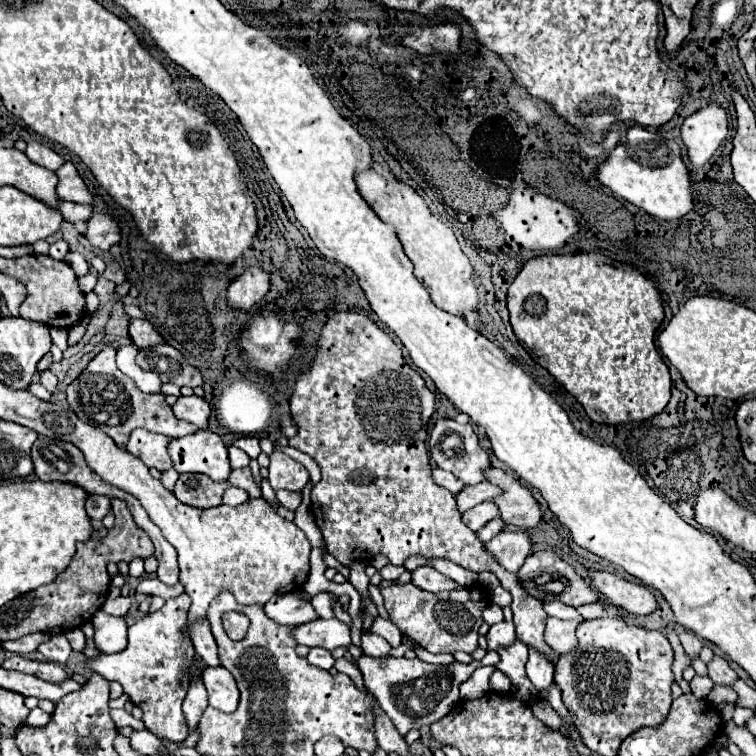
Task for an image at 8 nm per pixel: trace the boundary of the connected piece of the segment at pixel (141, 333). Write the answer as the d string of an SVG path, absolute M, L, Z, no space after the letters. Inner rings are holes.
M131 320L129 334L131 334L131 340L139 348L151 348L151 346L157 346L157 344L165 344L159 330L153 324L145 322L145 320Z

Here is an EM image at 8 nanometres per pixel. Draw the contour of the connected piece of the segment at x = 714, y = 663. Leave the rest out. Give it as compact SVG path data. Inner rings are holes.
M713 656L713 660L707 664L707 676L715 682L715 684L725 684L731 686L731 682L737 680L735 670L729 666L729 662L721 656Z

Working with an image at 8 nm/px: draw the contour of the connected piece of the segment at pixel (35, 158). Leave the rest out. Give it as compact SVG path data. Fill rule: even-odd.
M29 142L25 154L27 154L27 158L31 162L35 162L35 164L47 168L47 170L57 170L65 162L57 152L53 152L51 148L47 148L47 146L39 144L39 142Z

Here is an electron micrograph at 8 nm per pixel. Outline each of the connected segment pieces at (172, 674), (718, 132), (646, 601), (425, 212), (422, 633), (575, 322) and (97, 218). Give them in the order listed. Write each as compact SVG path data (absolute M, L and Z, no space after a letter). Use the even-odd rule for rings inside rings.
M181 594L165 602L165 606L129 626L129 644L119 654L101 654L89 660L91 670L99 672L107 680L115 680L129 694L131 702L143 710L145 728L157 738L169 742L183 742L187 732L187 720L183 716L181 704L187 692L187 680L183 680L183 668L187 668L187 656L195 650L189 636L183 636L183 624L187 622L187 612L191 598Z
M709 102L705 108L685 118L681 126L681 140L687 146L689 160L703 166L727 136L727 114L725 110Z
M589 572L591 582L597 592L617 608L623 608L631 614L651 614L657 610L657 598L651 588L643 584L617 578L609 572Z
M369 170L359 172L355 180L359 186L359 192L369 202L369 206L375 210L375 214L383 222L395 226L397 236L403 244L403 250L415 266L415 276L429 292L435 306L439 306L441 310L447 310L449 314L461 316L461 318L465 318L467 312L477 312L479 298L477 298L473 266L469 258L463 254L463 250L459 248L455 232L431 214L423 198L411 186L403 182L391 184L385 178L381 178L377 172L369 172Z
M393 584L381 590L385 600L385 610L389 614L389 620L411 640L419 642L423 648L427 648L433 654L441 652L467 652L471 654L477 648L479 638L479 626L483 624L481 612L489 604L489 594L485 586L475 584L461 590L451 592L425 592L419 590L413 584Z
M593 252L537 256L525 262L507 294L507 308L517 342L585 408L587 416L601 424L625 424L647 420L663 412L671 398L671 376L655 346L655 332L663 322L663 300L647 276L627 268L595 260Z
M95 214L89 222L87 222L87 240L107 252L113 244L119 244L121 240L121 228L117 224L117 220L113 220L109 214Z

